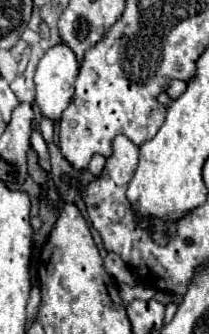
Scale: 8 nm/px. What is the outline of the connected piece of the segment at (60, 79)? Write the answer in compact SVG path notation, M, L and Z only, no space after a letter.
M67 45L51 47L39 61L35 71L35 103L41 115L59 121L73 97L73 81L79 73L79 63Z

